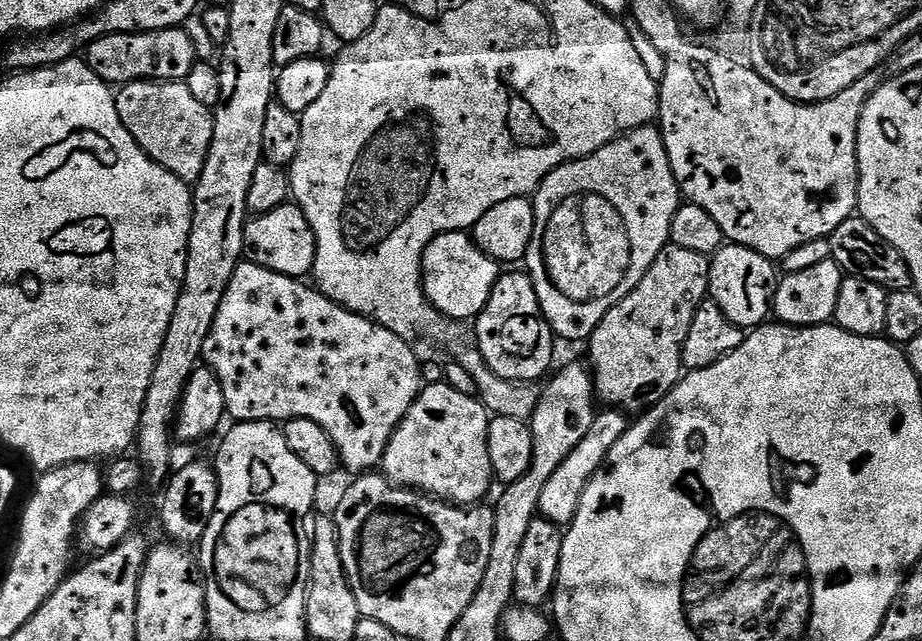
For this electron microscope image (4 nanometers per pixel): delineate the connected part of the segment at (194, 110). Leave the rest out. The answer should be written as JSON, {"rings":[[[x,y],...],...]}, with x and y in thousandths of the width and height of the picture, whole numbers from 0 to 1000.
{"rings":[[[146,125],[133,133],[125,145],[128,178],[141,203],[141,209],[156,231],[167,253],[171,253],[184,271],[205,290],[211,290],[219,271],[219,259],[223,259],[223,246],[228,240],[228,222],[232,215],[232,175],[231,170],[219,165],[210,147],[206,147],[203,129],[194,125]]]}

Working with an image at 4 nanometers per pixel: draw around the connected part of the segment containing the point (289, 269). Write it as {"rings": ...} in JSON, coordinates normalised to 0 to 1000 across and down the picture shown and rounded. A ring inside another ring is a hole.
{"rings":[[[313,315],[302,321],[302,328],[273,337],[265,353],[265,399],[272,410],[307,431],[333,432],[343,407],[343,373],[324,318]]]}

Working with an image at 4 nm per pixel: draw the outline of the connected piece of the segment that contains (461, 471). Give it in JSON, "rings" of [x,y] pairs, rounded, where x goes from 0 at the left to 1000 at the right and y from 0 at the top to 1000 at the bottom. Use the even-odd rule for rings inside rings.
{"rings":[[[484,596],[457,604],[456,619],[445,633],[438,657],[430,666],[430,676],[416,704],[415,741],[431,761],[454,764],[475,780],[496,789],[516,789],[536,755],[529,700],[529,658],[531,644],[516,618],[497,615]]]}

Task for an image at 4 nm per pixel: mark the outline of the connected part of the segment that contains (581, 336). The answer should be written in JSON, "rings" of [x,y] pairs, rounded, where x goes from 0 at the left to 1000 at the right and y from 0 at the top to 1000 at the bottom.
{"rings":[[[700,197],[683,201],[670,217],[650,231],[644,240],[632,243],[630,250],[618,250],[615,256],[602,262],[581,295],[579,317],[581,345],[579,346],[579,371],[575,378],[575,390],[570,401],[570,423],[577,432],[577,445],[584,459],[586,480],[590,487],[590,495],[594,498],[594,507],[599,512],[600,520],[608,532],[612,529],[633,534],[646,513],[649,502],[653,502],[653,496],[657,496],[657,490],[663,480],[670,471],[675,471],[675,465],[679,465],[679,459],[683,459],[688,452],[688,446],[692,446],[692,440],[696,440],[696,434],[701,427],[701,421],[705,421],[709,402],[714,402],[716,392],[725,385],[727,346],[731,346],[731,334],[738,326],[740,307],[735,284],[731,278],[731,265],[727,259],[727,246],[722,240],[722,228],[715,198]]]}

